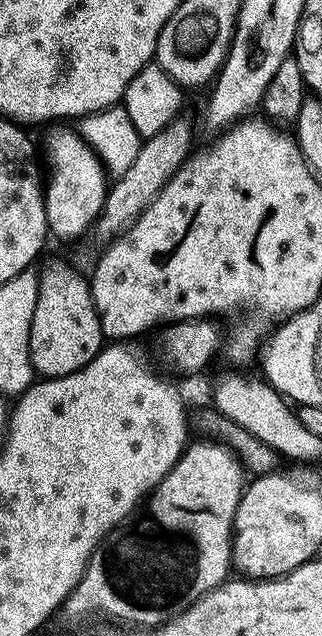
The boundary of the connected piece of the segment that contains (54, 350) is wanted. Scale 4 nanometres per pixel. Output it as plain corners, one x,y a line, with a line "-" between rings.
56,260
45,266
44,273
39,273
38,283
40,289
30,322
32,367
44,378
74,374
99,354
106,340
98,322
89,281
71,263

